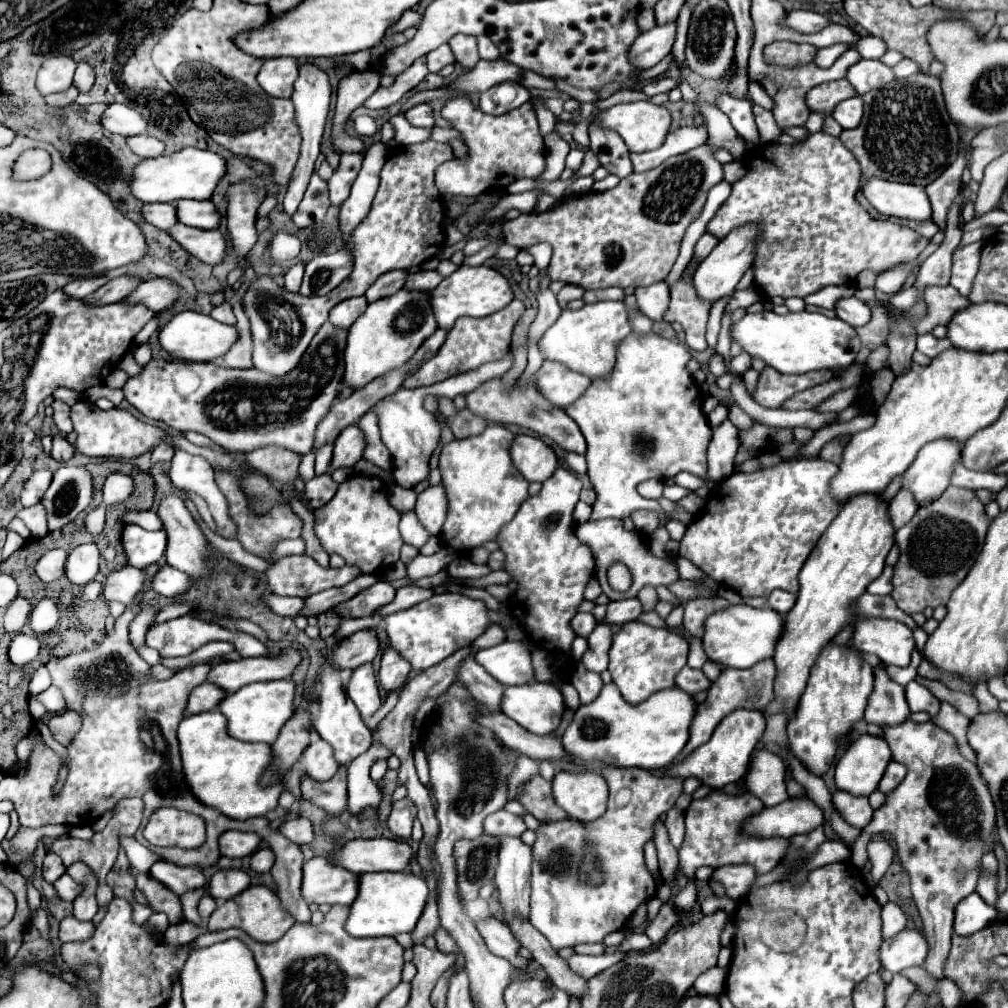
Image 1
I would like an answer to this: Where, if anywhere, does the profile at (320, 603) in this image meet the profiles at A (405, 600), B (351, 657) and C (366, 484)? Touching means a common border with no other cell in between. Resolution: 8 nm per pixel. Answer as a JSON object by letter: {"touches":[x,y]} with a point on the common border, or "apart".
{"A":"apart","B":"apart","C":{"touches":[371,573]}}

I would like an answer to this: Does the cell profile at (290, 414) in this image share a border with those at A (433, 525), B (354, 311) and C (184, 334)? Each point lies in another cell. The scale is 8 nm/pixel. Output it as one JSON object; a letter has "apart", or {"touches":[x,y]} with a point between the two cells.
{"A":"apart","B":{"touches":[336,326]},"C":{"touches":[196,361]}}

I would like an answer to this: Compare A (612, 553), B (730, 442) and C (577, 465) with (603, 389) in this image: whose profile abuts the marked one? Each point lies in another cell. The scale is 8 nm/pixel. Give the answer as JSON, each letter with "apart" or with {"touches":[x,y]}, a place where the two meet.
{"A":{"touches":[606,518]},"B":{"touches":[706,455]},"C":{"touches":[586,462]}}

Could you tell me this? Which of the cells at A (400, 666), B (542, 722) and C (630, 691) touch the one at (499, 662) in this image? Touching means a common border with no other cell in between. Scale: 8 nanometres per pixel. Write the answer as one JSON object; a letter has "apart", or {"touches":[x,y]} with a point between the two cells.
{"A":"apart","B":{"touches":[520,684]},"C":"apart"}

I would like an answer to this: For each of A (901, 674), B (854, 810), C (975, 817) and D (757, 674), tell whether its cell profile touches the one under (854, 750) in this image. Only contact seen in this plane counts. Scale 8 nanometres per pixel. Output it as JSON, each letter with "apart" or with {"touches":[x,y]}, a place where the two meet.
{"A":"apart","B":{"touches":[852,792]},"C":{"touches":[889,747]},"D":"apart"}

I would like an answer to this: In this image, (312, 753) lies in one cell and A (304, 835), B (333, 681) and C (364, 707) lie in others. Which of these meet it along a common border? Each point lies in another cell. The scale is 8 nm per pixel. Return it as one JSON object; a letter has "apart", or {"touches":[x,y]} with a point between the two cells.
{"A":"apart","B":{"touches":[330,749]},"C":"apart"}

